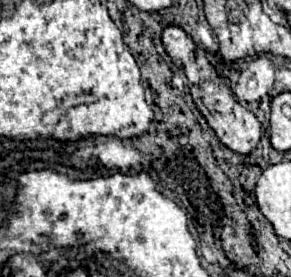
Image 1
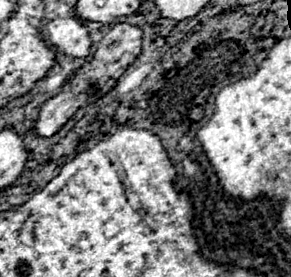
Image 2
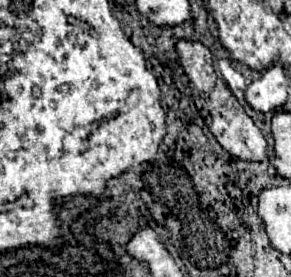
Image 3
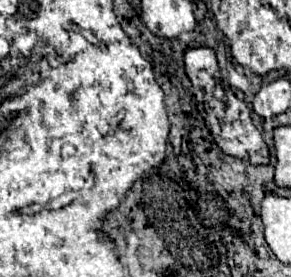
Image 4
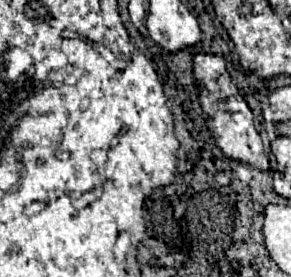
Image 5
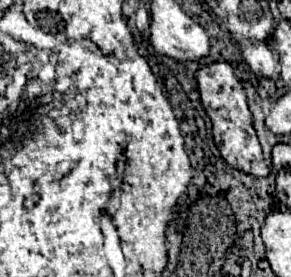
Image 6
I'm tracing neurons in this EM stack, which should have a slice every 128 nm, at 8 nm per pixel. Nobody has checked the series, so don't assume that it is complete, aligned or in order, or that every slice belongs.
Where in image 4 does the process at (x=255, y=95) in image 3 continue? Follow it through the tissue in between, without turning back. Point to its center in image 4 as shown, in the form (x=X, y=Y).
(x=275, y=99)

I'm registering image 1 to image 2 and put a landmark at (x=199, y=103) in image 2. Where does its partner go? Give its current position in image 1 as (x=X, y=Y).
(x=169, y=198)

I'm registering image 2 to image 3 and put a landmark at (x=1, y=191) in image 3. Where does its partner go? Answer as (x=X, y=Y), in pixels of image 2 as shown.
(x=227, y=269)

